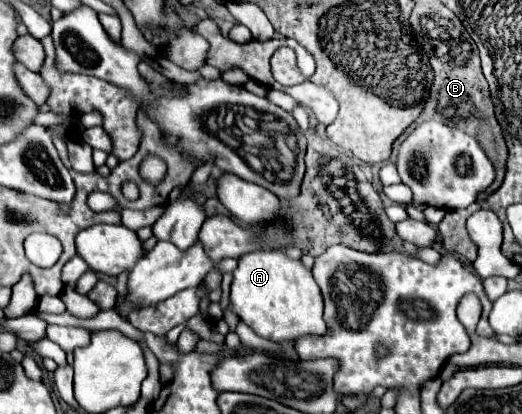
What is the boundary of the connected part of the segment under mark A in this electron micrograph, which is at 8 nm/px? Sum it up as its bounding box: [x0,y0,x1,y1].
[231,251,327,341]

